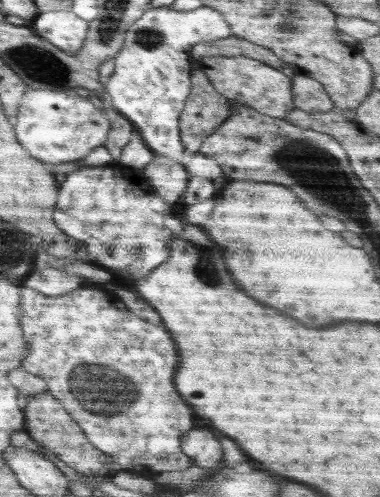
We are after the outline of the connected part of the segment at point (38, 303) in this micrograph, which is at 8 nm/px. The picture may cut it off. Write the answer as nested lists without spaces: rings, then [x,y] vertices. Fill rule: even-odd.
[[[89,284],[56,296],[23,286],[19,322],[30,354],[22,359],[22,368],[43,378],[48,392],[61,402],[86,438],[112,456],[113,464],[119,465],[120,470],[159,478],[162,473],[184,470],[192,464],[192,459],[180,450],[180,436],[192,428],[192,412],[174,388],[174,372],[178,368],[176,344],[170,332],[134,316],[116,296],[116,292]]]

